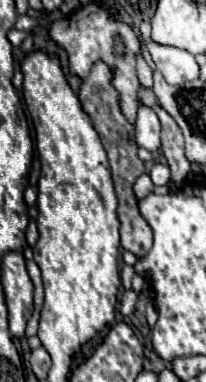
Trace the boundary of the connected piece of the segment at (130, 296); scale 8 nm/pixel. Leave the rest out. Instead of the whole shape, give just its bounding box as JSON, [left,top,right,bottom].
[120,289,138,315]

